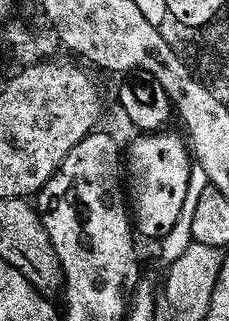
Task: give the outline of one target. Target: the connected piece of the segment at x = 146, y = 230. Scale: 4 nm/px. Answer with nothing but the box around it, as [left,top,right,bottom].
[126,131,194,242]

